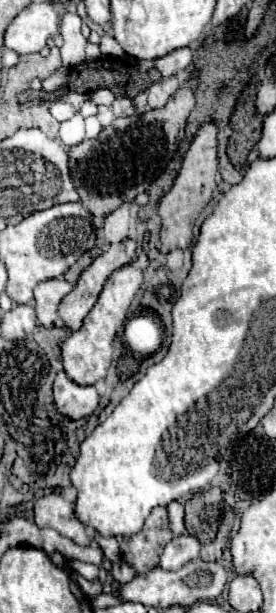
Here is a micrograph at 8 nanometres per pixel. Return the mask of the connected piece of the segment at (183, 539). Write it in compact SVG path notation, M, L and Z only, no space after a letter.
M182 534L176 536L160 554L160 568L166 570L174 570L174 568L182 568L182 564L200 558L200 542L190 534Z

